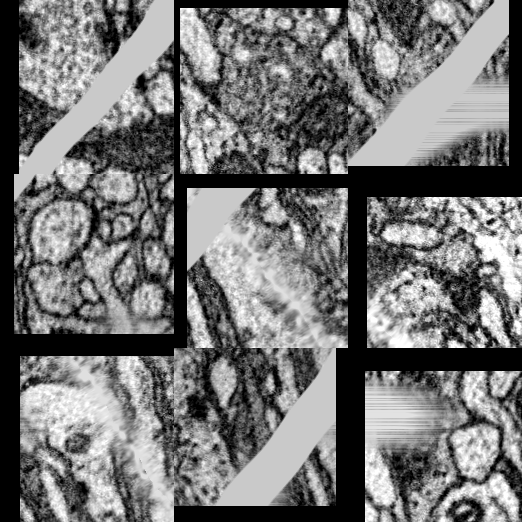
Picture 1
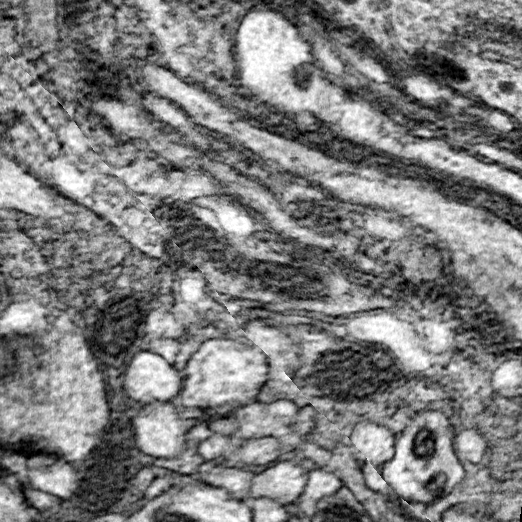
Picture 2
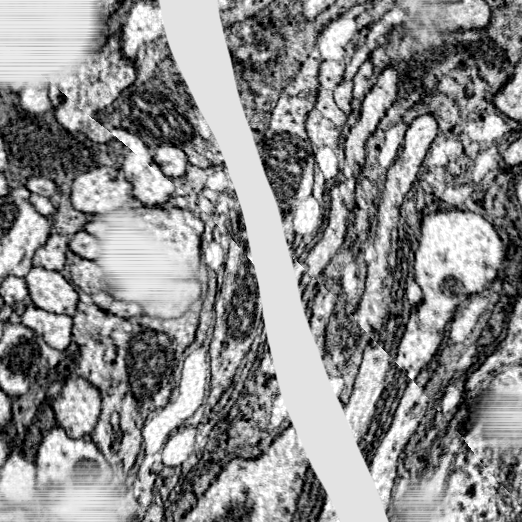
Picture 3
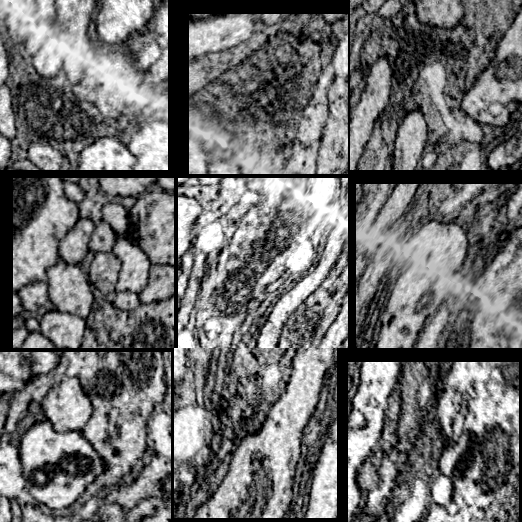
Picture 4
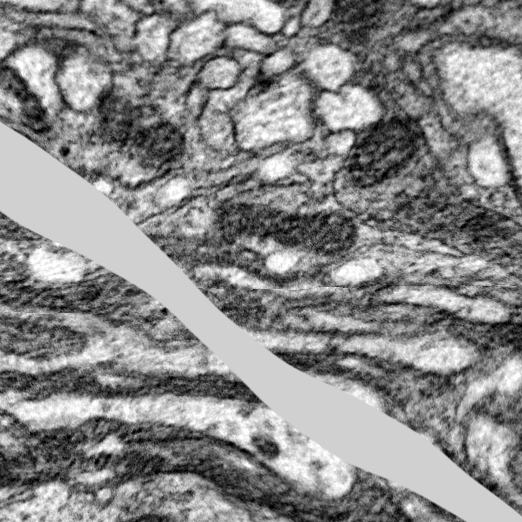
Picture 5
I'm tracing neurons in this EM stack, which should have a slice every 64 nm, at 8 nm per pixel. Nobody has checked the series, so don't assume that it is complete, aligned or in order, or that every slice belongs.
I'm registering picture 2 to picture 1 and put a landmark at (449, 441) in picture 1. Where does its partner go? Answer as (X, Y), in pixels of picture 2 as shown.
(369, 414)

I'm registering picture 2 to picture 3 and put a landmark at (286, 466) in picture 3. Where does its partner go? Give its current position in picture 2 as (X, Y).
(442, 219)

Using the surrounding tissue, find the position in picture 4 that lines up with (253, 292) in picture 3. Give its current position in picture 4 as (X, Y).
(252, 281)

